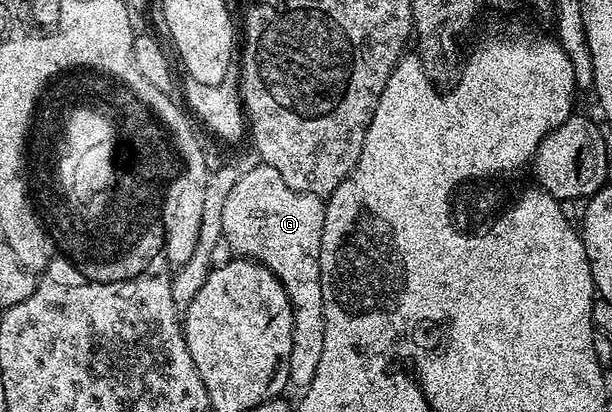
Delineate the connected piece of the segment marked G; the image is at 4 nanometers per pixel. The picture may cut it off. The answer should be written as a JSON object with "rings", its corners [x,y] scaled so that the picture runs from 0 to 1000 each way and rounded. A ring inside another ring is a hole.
{"rings":[[[426,396],[415,415],[402,415],[363,502],[363,578],[392,629],[435,646],[461,687],[477,738],[477,840],[474,842],[472,927],[500,939],[520,900],[526,871],[526,813],[533,803],[523,602],[529,549],[531,490],[467,454],[461,425],[448,405]]]}

